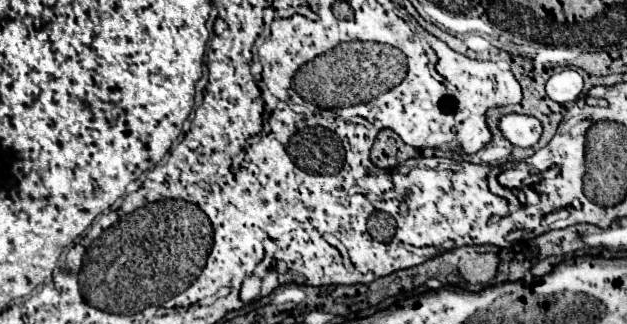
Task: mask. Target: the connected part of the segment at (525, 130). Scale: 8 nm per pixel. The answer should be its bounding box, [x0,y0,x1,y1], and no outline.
[500,115,540,147]

